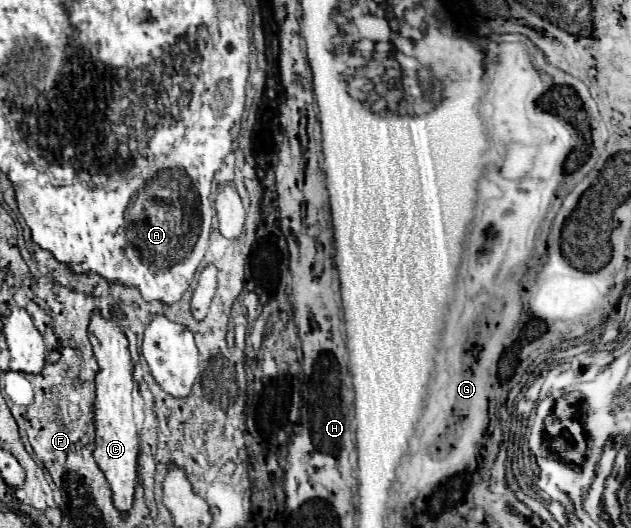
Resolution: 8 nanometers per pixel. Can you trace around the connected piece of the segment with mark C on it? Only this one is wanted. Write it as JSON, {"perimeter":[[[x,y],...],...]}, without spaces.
{"perimeter":[[[115,306],[109,316],[103,316],[99,310],[93,312],[89,322],[89,340],[93,344],[93,352],[99,364],[97,382],[97,398],[95,398],[95,462],[105,474],[113,490],[113,502],[117,510],[127,512],[133,504],[135,492],[135,468],[137,468],[137,452],[139,452],[139,434],[133,418],[133,398],[131,390],[133,382],[133,362],[129,356],[129,340],[125,330],[121,328],[121,320],[125,314],[119,306]]]}

